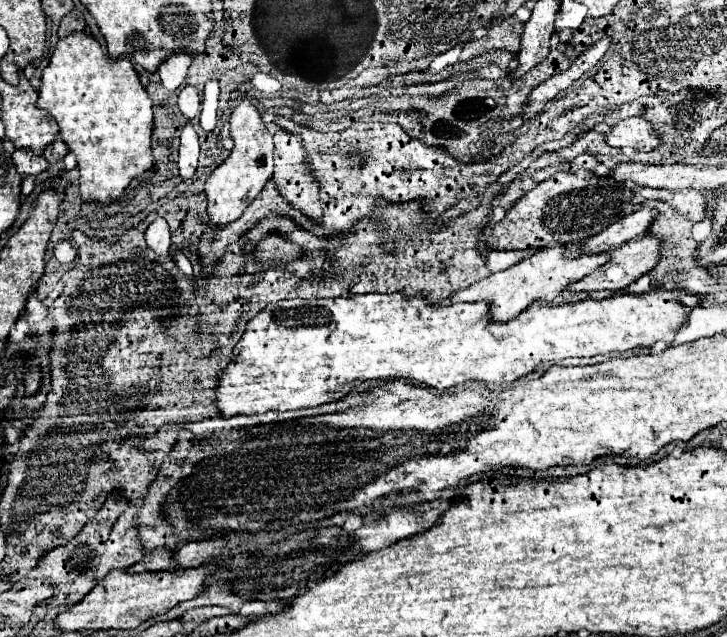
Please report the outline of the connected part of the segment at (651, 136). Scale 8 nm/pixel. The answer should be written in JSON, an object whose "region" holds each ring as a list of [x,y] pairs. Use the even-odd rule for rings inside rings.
{"region":[[[630,117],[614,125],[612,131],[606,133],[606,141],[610,147],[632,147],[636,151],[652,151],[660,145],[660,137],[654,125],[650,125],[650,121],[642,117]]]}

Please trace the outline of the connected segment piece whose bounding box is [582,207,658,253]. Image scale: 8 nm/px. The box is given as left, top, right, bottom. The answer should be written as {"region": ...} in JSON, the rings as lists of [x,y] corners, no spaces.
{"region":[[[642,207],[640,211],[624,217],[622,221],[610,225],[608,229],[604,229],[602,233],[598,233],[590,239],[584,239],[582,243],[586,245],[586,251],[590,251],[590,253],[604,253],[608,249],[616,249],[632,239],[644,237],[656,217],[658,217],[656,209]]]}

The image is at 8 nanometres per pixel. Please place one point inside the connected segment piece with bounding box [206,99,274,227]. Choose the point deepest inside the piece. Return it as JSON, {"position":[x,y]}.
{"position":[231,186]}

